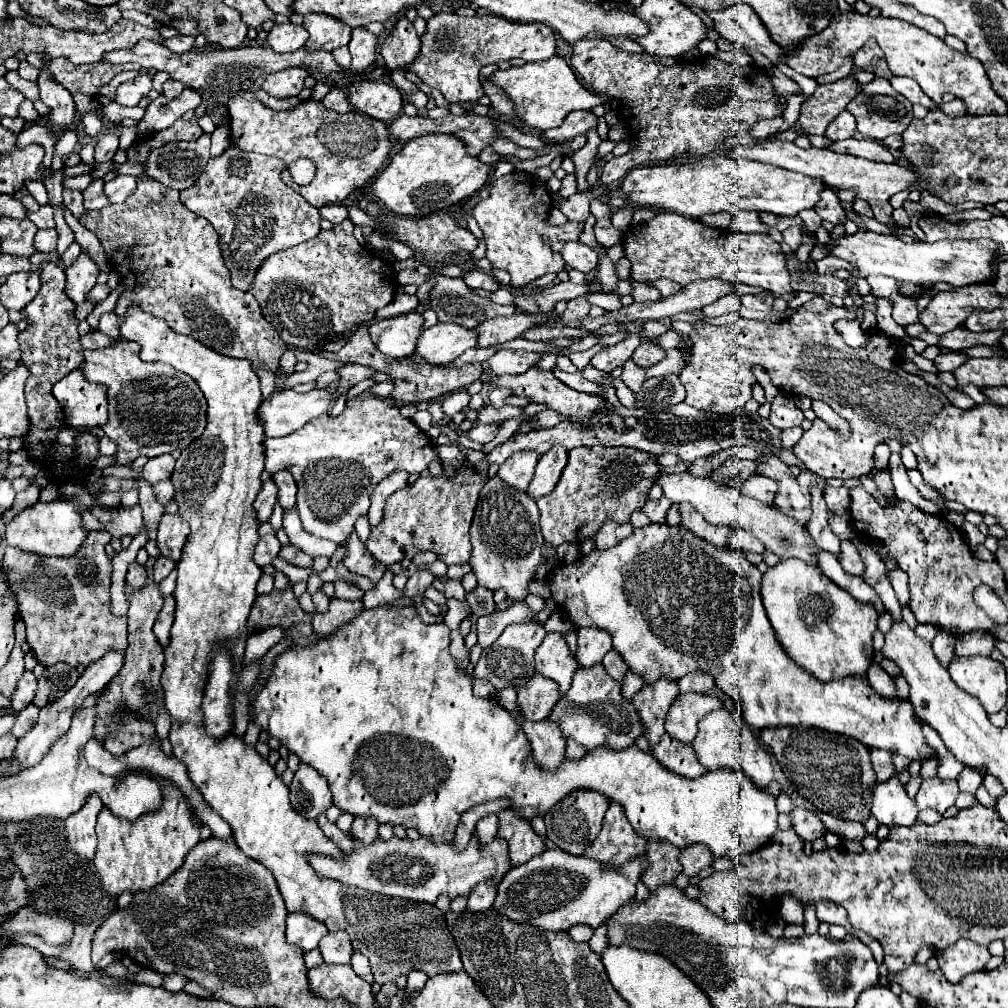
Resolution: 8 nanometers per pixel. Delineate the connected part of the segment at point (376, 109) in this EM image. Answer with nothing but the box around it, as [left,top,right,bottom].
[348,80,402,122]

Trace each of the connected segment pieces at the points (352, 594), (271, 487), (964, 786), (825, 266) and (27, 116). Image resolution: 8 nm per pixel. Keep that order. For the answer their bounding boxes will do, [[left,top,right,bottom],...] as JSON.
[[334,578,364,600],[254,480,278,524],[958,768,982,794],[816,256,854,274],[18,100,40,122]]

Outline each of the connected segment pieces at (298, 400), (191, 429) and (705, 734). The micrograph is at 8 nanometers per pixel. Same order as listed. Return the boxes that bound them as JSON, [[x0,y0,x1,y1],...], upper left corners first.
[[258,390,334,438],[82,340,206,464],[692,710,772,788]]

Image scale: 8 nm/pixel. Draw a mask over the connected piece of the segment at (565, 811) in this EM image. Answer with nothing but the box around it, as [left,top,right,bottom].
[544,790,610,856]

